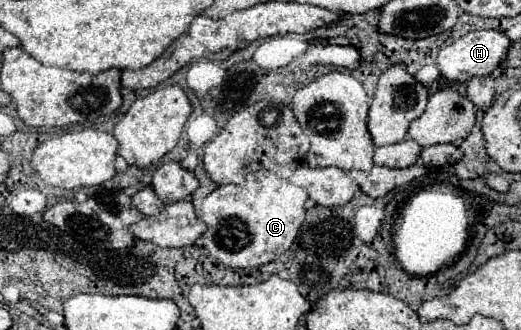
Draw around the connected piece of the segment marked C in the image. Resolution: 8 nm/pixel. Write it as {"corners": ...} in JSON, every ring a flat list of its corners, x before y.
{"corners":[[257,170,245,176,245,184,217,186,201,206,199,220,207,224,207,236,203,232,201,244,207,252,233,268,253,268,275,260,285,254,297,238,299,228,305,222,305,202,309,194,271,170]]}

